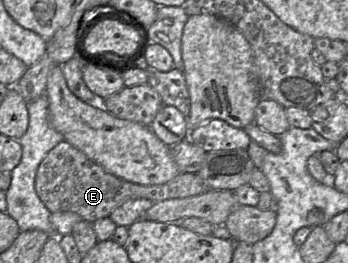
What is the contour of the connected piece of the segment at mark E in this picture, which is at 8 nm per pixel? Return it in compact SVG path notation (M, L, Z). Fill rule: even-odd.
M66 141L57 144L41 161L36 173L35 189L51 213L72 212L91 223L110 216L113 210L128 200L144 198L157 203L173 198L196 196L210 190L197 173L179 173L161 185L144 186L122 180L107 173Z

